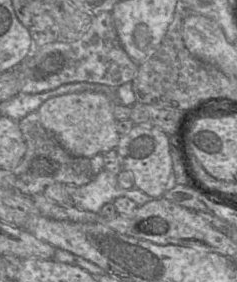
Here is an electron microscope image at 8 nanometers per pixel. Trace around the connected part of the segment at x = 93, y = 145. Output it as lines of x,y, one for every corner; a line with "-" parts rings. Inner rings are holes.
83,91
51,97
42,103
37,113
42,125
69,154
89,158
116,149
118,145
120,135
113,116
114,102
117,101
106,94

